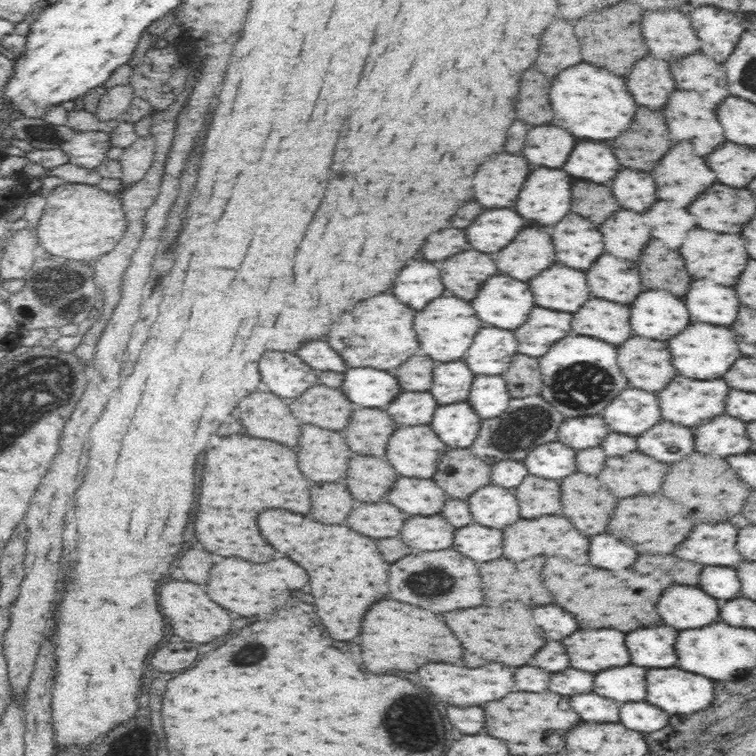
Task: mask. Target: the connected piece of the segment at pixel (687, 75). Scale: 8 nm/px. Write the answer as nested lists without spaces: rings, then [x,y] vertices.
[[[692,54],[682,60],[670,62],[672,76],[680,90],[700,90],[708,106],[718,106],[730,96],[726,90],[726,76],[720,64],[702,54]]]

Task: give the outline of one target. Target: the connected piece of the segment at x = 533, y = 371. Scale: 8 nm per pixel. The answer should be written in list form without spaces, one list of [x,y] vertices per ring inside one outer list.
[[[515,354],[512,366],[502,372],[511,398],[526,398],[540,395],[543,389],[542,374],[536,358]]]

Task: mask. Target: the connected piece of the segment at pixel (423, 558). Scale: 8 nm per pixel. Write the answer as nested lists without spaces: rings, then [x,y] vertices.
[[[454,548],[432,552],[412,551],[410,556],[404,556],[390,566],[390,596],[432,612],[450,612],[458,608],[480,606],[484,602],[484,592],[476,564]]]

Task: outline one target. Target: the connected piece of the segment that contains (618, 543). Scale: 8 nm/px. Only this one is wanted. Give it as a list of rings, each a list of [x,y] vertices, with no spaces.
[[[612,534],[590,538],[590,564],[606,570],[622,570],[636,562],[638,552]]]

